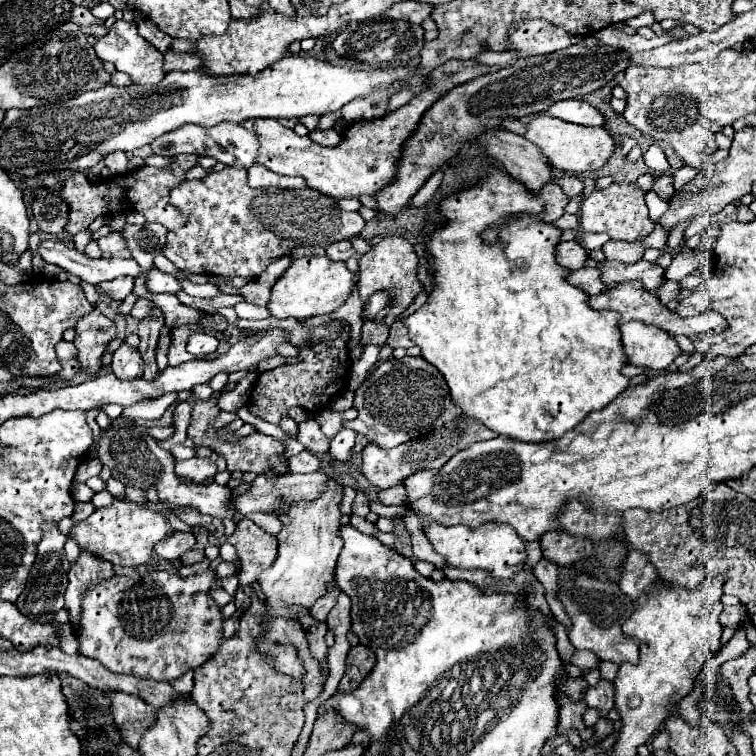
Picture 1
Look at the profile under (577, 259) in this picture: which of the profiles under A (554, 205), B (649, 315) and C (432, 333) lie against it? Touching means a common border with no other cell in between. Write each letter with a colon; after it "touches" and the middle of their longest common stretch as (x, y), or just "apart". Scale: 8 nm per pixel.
A: apart
B: apart
C: touches (559, 262)

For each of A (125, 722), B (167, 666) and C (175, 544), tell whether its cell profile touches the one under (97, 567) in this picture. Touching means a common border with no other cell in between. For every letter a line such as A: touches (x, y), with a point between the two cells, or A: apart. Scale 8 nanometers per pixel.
A: apart
B: touches (84, 596)
C: apart

